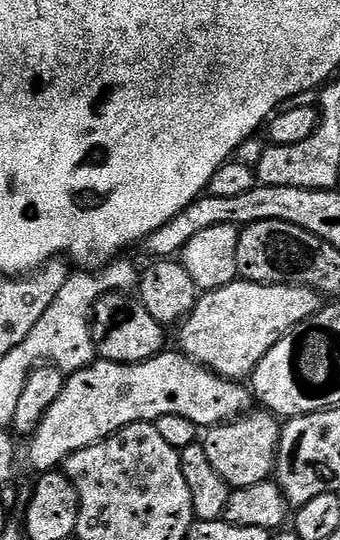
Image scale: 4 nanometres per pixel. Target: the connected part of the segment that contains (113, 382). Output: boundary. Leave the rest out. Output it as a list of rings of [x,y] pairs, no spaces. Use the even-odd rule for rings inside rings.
[[[165,349],[160,354],[155,355],[152,359],[147,359],[141,363],[105,363],[103,361],[97,361],[91,363],[86,369],[74,372],[73,375],[67,376],[64,380],[64,388],[62,393],[58,396],[58,401],[54,401],[54,405],[50,405],[50,409],[46,413],[46,417],[42,419],[38,425],[38,429],[32,432],[28,443],[28,459],[32,462],[32,467],[36,470],[36,473],[43,473],[45,471],[55,471],[63,464],[65,459],[69,459],[74,453],[78,453],[78,449],[86,449],[90,445],[95,443],[101,443],[104,439],[109,439],[111,435],[115,435],[117,431],[120,431],[124,427],[129,427],[135,423],[151,423],[162,417],[170,417],[171,415],[177,415],[178,417],[186,417],[186,421],[194,421],[194,425],[197,429],[207,429],[210,427],[217,427],[219,423],[231,423],[233,419],[239,419],[253,410],[254,395],[251,390],[243,382],[227,379],[222,377],[217,371],[211,371],[210,368],[204,367],[201,363],[191,359],[189,355],[184,354],[179,349]]]

